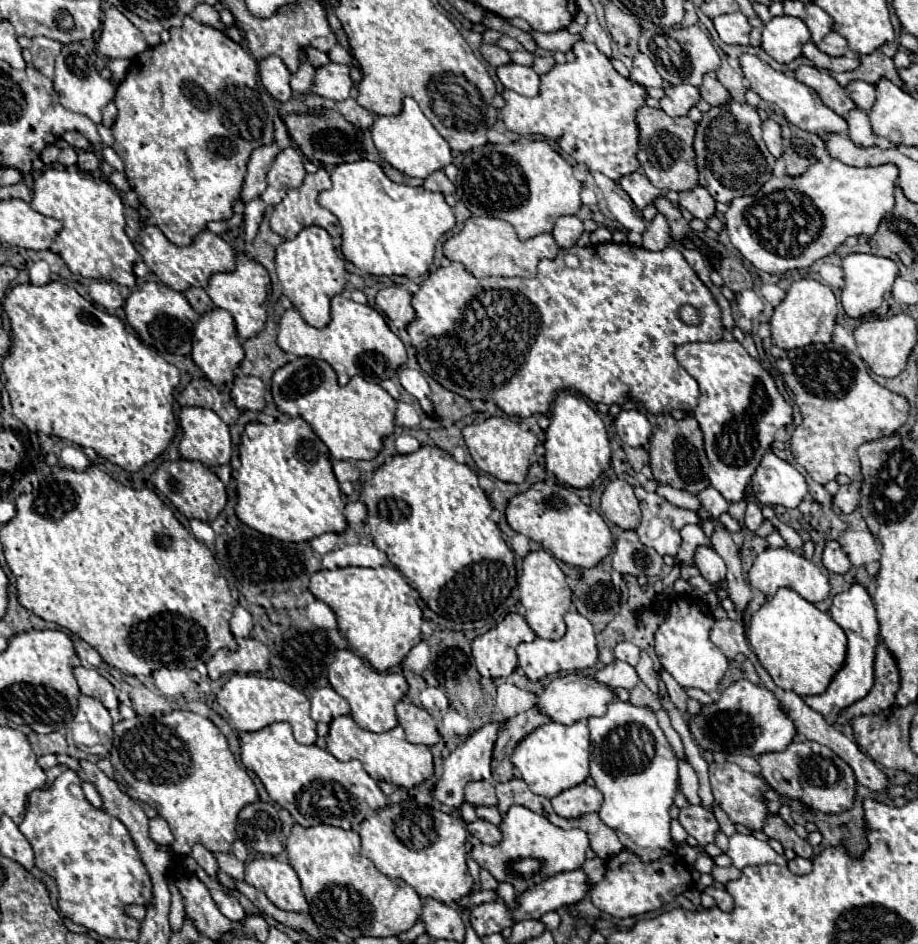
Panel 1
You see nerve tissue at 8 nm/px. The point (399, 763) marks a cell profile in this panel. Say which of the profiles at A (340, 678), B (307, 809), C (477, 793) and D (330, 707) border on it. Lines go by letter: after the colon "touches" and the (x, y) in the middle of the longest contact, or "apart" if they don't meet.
A: touches (369, 730)
B: touches (353, 759)
C: apart
D: touches (338, 716)

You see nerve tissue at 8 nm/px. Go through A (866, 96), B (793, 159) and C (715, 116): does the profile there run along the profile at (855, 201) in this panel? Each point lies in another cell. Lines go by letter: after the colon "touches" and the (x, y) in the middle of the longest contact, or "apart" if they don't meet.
A: apart
B: touches (796, 176)
C: touches (755, 192)

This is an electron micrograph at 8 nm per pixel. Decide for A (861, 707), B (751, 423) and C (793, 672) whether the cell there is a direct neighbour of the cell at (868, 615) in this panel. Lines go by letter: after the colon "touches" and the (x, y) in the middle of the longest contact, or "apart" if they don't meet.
A: touches (872, 685)
B: apart
C: touches (842, 661)

